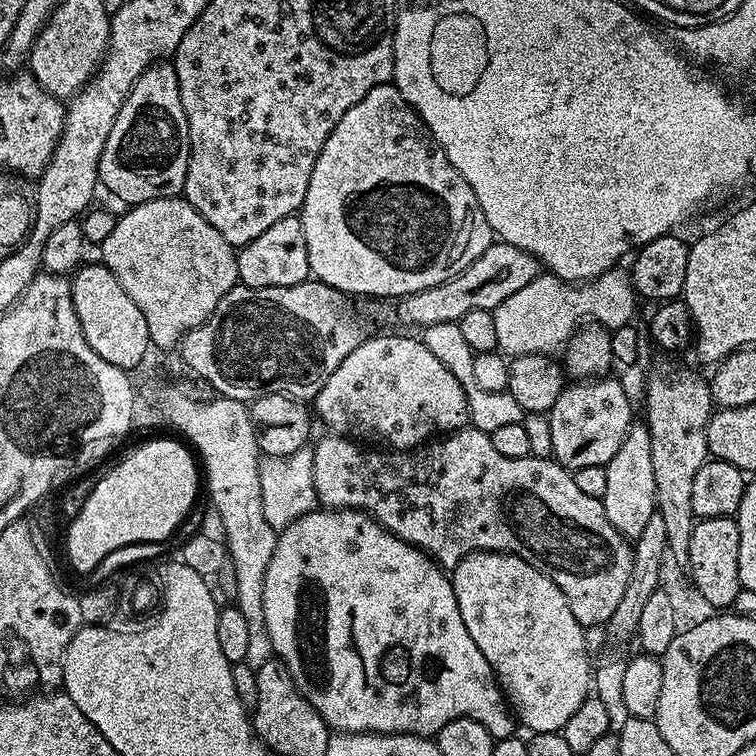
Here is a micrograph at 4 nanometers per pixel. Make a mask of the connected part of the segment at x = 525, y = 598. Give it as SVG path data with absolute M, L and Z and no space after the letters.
M471 552L469 556L462 558L462 562L458 562L456 568L451 569L450 579L454 598L458 602L458 610L462 614L462 622L466 622L466 630L470 630L470 638L474 638L474 642L478 645L478 650L482 650L486 662L490 662L496 680L500 683L500 689L504 692L504 699L508 701L508 707L512 709L515 719L523 727L525 724L530 730L529 733L532 734L538 732L563 733L566 722L570 722L570 718L578 711L578 706L582 706L582 702L586 702L593 691L594 663L592 664L590 658L592 657L590 649L586 646L585 628L578 622L578 618L574 618L574 613L570 610L562 590L558 590L558 586L554 586L554 582L550 582L550 578L546 578L546 574L542 574L542 570L530 566L530 562L518 558L513 552Z

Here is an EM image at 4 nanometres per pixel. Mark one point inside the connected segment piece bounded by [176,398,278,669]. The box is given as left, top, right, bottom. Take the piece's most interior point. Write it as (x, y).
(222, 430)

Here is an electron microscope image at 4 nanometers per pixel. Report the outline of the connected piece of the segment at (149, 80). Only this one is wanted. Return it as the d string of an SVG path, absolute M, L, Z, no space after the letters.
M155 62L134 82L125 104L118 111L110 136L102 149L99 183L104 188L108 187L124 206L180 196L186 182L189 154L188 123L182 110L176 65L172 62Z

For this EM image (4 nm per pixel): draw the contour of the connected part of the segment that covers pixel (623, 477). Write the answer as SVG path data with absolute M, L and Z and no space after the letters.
M633 422L629 426L622 446L618 446L618 454L610 458L610 462L604 465L604 469L606 470L606 494L603 501L606 518L610 518L614 530L621 532L629 541L635 542L642 534L642 529L646 527L646 522L650 522L650 518L657 515L654 465L650 458L650 434L647 423Z

